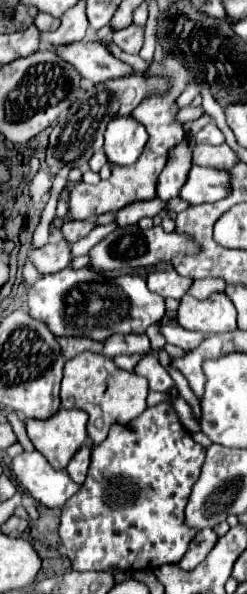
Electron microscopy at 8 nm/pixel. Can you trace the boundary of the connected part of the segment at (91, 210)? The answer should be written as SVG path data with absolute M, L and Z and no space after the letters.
M164 56L162 62L154 62L150 68L148 68L150 74L168 74L172 76L172 92L168 96L152 96L148 100L144 100L134 112L132 112L132 118L134 120L140 120L140 124L144 124L146 130L150 130L150 138L144 146L144 152L142 156L130 164L130 166L112 166L112 176L108 180L100 180L96 186L88 186L84 182L80 182L72 194L70 194L70 214L72 218L76 220L96 220L100 214L104 212L118 212L122 210L124 206L132 204L132 202L138 202L138 200L152 200L154 198L154 186L156 186L156 178L158 174L164 170L164 164L168 160L168 154L170 150L184 142L186 138L186 132L182 128L182 122L176 120L176 114L178 114L178 104L176 104L176 98L184 92L184 88L192 82L192 74L184 68L184 64L180 60L176 60L174 56Z

